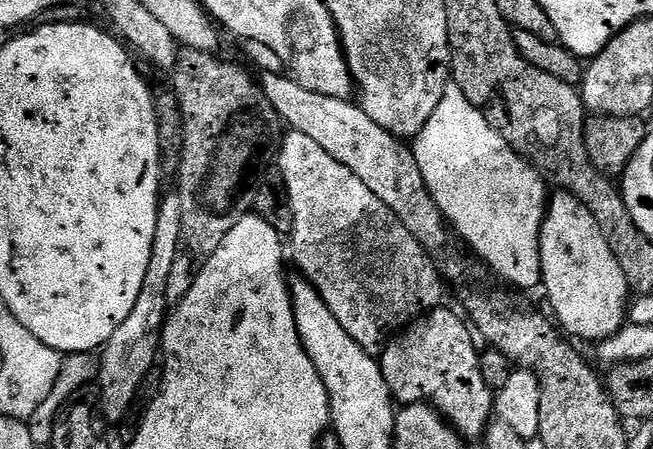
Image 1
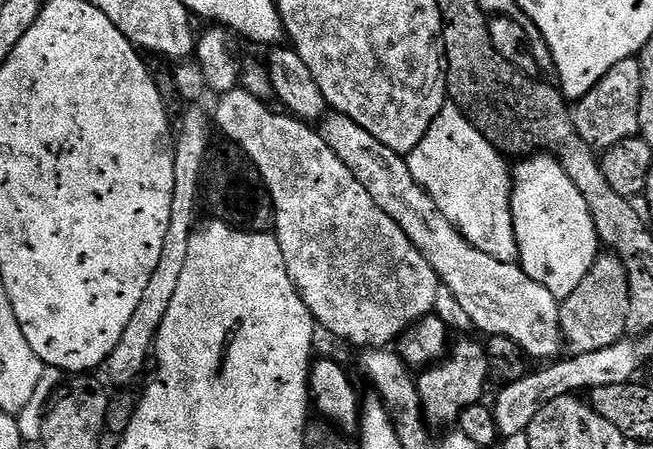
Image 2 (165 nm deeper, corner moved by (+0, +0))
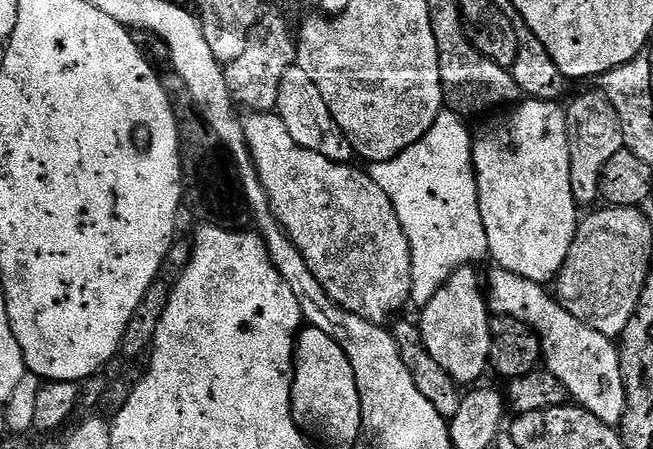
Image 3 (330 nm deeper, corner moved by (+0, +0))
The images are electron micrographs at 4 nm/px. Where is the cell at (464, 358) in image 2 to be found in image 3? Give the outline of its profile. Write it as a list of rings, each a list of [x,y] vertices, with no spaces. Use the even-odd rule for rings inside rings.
[[[469,266],[454,272],[445,287],[418,317],[424,346],[430,357],[460,386],[475,385],[475,380],[482,379],[484,371],[492,364],[493,317],[490,315],[485,285],[480,285],[480,276],[476,271],[475,267]]]

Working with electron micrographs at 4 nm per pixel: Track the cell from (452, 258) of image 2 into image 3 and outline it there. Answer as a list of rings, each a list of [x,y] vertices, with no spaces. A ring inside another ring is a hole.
[[[501,268],[495,269],[495,271],[496,272],[490,278],[490,282],[488,281],[488,297],[491,311],[495,315],[500,314],[510,318],[509,321],[528,325],[528,327],[540,337],[542,360],[546,365],[547,371],[552,372],[554,374],[554,378],[558,378],[558,382],[562,382],[562,386],[566,386],[568,388],[569,397],[571,397],[571,399],[575,401],[579,407],[586,409],[590,414],[594,414],[594,418],[598,418],[602,422],[606,422],[607,424],[613,426],[623,425],[624,417],[628,414],[628,383],[624,379],[624,366],[623,362],[620,361],[620,349],[617,341],[613,339],[613,337],[598,334],[598,330],[590,330],[590,326],[586,326],[582,322],[578,322],[578,318],[574,318],[571,314],[569,314],[568,311],[560,305],[559,299],[557,299],[557,297],[553,295],[553,293],[545,287],[545,285],[536,284],[530,278],[522,278],[518,274],[514,274],[512,271],[506,271]]]

